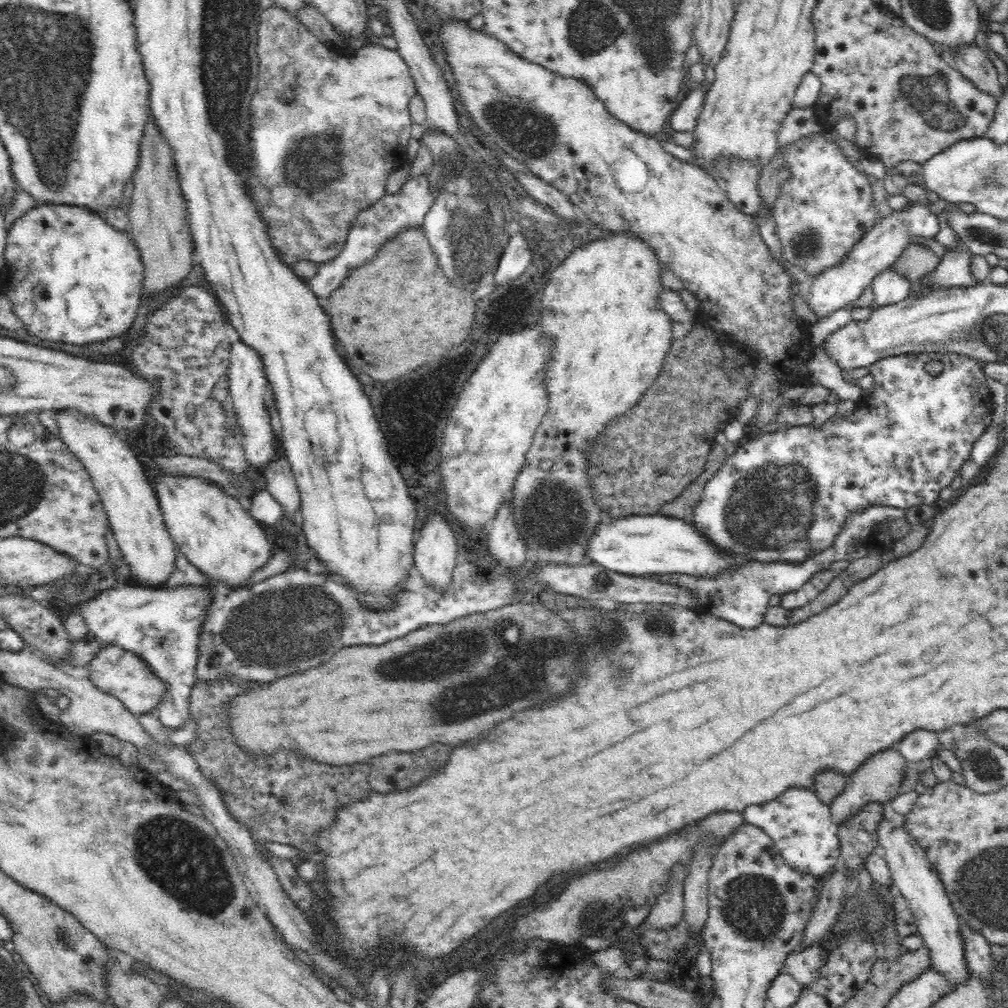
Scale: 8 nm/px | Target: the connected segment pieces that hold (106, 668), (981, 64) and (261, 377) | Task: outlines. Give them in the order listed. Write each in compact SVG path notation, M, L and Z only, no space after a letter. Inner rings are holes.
M118 644L106 645L91 662L91 681L104 692L117 696L137 717L159 708L169 686L165 680L137 652Z
M935 40L931 42L952 67L973 80L980 88L996 94L998 99L1003 96L1003 87L998 82L996 68L986 47L978 46L974 41L960 42L954 46L945 46Z
M236 340L230 344L230 366L228 370L229 394L239 421L244 430L245 439L240 442L245 451L245 457L253 469L260 470L270 458L274 458L274 439L272 439L272 427L270 427L270 415L265 410L265 397L269 388L269 376L267 375L265 360L257 348L252 348L245 341Z

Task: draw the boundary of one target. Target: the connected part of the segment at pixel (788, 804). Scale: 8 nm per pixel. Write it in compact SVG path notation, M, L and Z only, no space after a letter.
M790 786L786 788L778 798L768 800L766 804L750 804L741 812L741 816L745 822L759 826L770 838L774 841L776 848L780 851L780 855L785 860L792 871L796 871L799 876L813 876L814 878L822 879L822 876L836 868L841 864L841 842L839 841L838 821L833 818L832 812L828 805L821 799L820 796L810 787Z

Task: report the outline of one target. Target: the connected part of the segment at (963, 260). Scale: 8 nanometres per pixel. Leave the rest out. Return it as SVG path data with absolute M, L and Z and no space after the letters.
M958 242L960 251L947 251L942 257L940 265L935 271L936 281L942 284L942 287L966 287L976 288L982 283L971 272L972 253Z

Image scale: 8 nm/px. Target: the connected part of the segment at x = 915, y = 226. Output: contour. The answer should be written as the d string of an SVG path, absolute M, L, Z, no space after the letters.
M910 203L903 211L893 211L885 219L878 220L872 230L846 252L843 260L836 265L830 265L818 275L811 276L812 286L808 294L808 307L818 316L819 320L828 318L833 312L854 303L867 288L872 287L874 280L889 270L908 244L909 235L934 237L940 230L937 216L928 206Z

